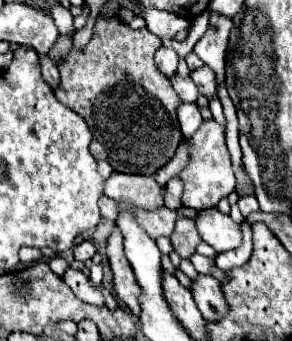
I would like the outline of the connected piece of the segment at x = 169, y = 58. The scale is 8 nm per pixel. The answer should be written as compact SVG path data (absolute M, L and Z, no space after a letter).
M159 48L155 54L155 62L165 76L171 76L177 70L177 60L179 60L179 56L173 48Z

